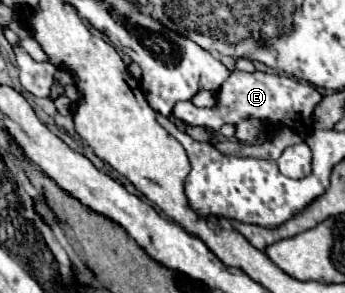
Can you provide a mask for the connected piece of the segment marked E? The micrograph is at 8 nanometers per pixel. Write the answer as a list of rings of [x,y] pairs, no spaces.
[[[233,71],[227,81],[221,85],[217,93],[217,103],[213,107],[199,109],[191,101],[179,101],[173,107],[173,115],[187,125],[205,127],[209,131],[219,131],[223,125],[235,125],[235,139],[241,143],[259,143],[261,127],[269,127],[271,131],[279,127],[289,127],[301,135],[311,133],[313,129],[313,109],[319,105],[323,95],[309,83],[301,83],[287,75],[275,73],[245,73]]]

